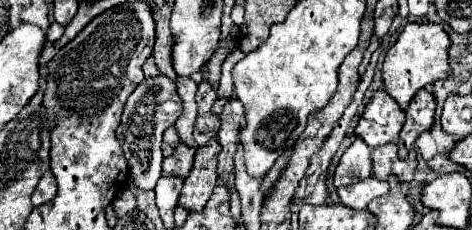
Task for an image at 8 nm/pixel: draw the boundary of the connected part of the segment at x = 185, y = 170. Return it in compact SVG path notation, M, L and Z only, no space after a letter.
M178 142L176 148L174 148L174 154L168 156L168 158L164 158L164 170L162 170L162 174L176 174L176 176L186 178L190 174L190 168L192 168L194 154L196 154L194 146Z

